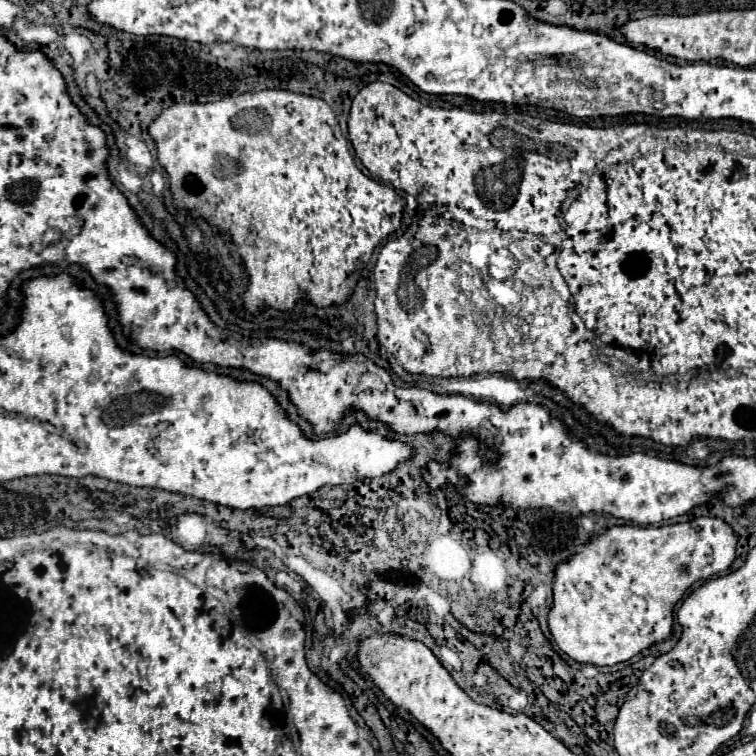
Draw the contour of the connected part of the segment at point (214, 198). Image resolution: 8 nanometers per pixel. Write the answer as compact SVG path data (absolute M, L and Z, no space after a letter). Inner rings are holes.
M262 90L212 104L174 104L150 124L148 132L156 142L158 162L170 174L178 206L232 234L250 278L242 298L246 310L254 314L264 306L292 308L300 296L310 298L316 306L344 302L374 246L400 228L400 194L360 172L334 112L318 98Z

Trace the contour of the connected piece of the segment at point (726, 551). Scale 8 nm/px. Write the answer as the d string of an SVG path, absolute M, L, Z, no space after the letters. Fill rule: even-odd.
M694 518L682 524L670 524L660 528L640 528L632 524L610 526L600 536L592 536L580 552L560 562L554 570L554 602L548 614L548 628L556 646L572 660L608 666L626 662L652 644L664 642L672 636L674 606L698 580L708 580L736 560L738 538L730 524L722 518Z

